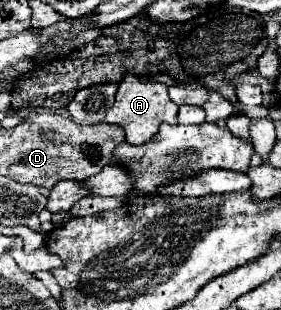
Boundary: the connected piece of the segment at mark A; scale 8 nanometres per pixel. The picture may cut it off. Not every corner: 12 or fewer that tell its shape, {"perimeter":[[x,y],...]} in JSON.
{"perimeter":[[126,75],[108,123],[142,145],[162,121],[174,125],[178,105],[168,85]]}

